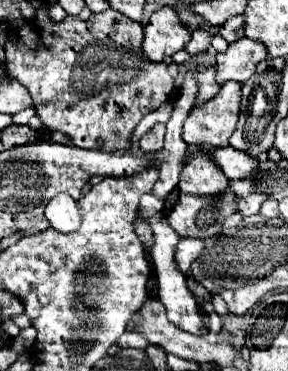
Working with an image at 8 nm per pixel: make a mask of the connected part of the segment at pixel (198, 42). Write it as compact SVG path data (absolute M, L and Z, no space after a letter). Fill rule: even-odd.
M198 30L192 34L192 40L186 44L186 50L190 54L204 54L210 42L212 42L212 34L208 34L206 30Z

